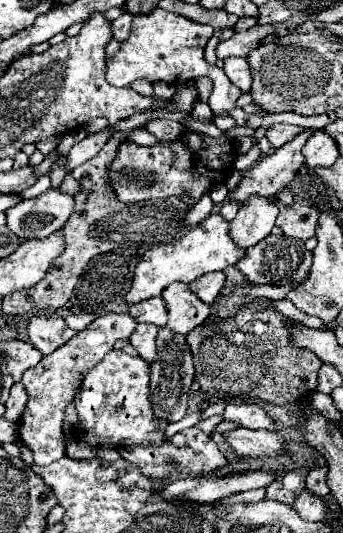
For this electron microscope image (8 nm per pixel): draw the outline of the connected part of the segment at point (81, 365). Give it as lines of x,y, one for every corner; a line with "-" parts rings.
109,313
97,317
83,331
79,331
69,343
45,355
35,367
23,373
21,383
27,389
29,403
19,421
19,439
33,451
35,465
49,465
65,455
61,425
67,403
71,403
79,391
79,377
83,377
89,369
93,369
113,349
115,341
129,339
135,327
137,321
129,313

